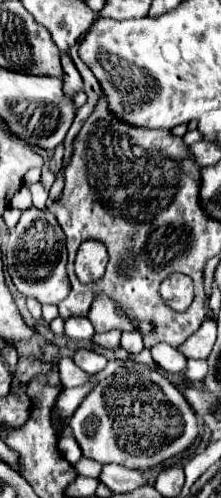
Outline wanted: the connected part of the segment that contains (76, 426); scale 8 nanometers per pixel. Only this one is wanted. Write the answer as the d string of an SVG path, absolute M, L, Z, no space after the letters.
M131 365L129 369L119 367L113 375L99 381L73 413L69 427L85 457L101 465L117 463L127 469L149 469L149 467L161 465L163 461L185 451L199 433L195 413L191 411L185 397L161 373L157 373L147 365L145 369L143 365Z

